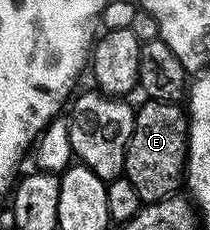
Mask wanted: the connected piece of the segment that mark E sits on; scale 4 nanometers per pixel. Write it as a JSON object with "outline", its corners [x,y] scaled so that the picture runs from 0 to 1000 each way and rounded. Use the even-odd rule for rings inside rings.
{"outline":[[[710,439],[681,443],[686,461],[648,474],[648,530],[638,570],[619,587],[619,622],[600,639],[600,709],[590,765],[638,796],[657,826],[671,878],[762,874],[781,857],[824,852],[838,822],[862,817],[886,770],[886,704],[895,691],[895,496],[843,443],[829,439]]]}

